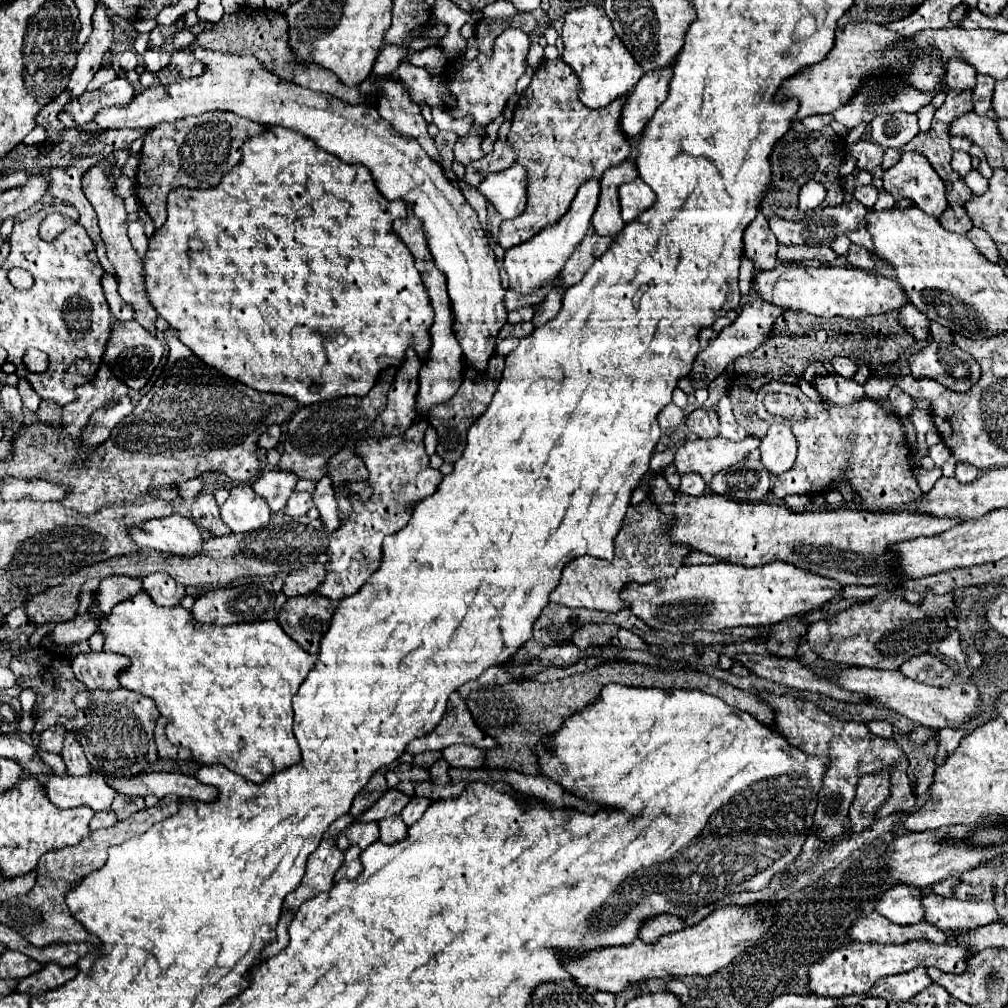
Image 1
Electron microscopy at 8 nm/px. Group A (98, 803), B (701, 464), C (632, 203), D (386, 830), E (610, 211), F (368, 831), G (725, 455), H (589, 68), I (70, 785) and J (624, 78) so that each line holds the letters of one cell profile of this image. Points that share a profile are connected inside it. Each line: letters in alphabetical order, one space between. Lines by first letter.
A I
B G
C
D
E
F
H J

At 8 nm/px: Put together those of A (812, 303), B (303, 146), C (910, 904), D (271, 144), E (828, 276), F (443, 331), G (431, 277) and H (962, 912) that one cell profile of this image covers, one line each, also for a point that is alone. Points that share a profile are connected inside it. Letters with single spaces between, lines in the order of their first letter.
A E
B D
C
F G
H

